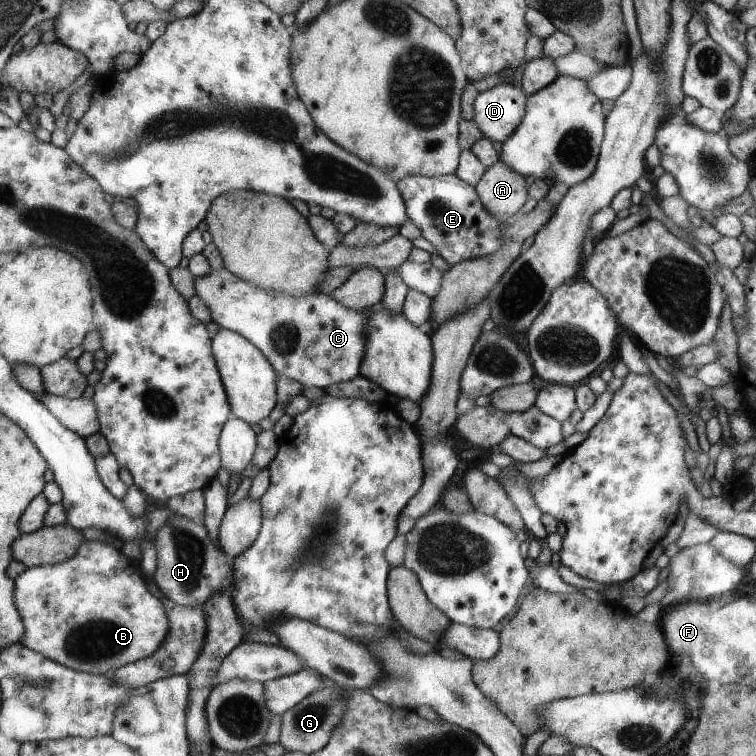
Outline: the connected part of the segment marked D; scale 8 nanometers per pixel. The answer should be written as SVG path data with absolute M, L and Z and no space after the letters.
M511 82L492 86L475 97L472 120L483 137L505 142L522 122L526 98L524 90Z

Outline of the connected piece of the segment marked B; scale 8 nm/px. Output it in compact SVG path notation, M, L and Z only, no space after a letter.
M83 538L77 552L66 561L27 568L16 578L14 593L26 626L20 643L71 670L111 673L120 666L149 657L169 633L169 620L161 606L163 601L143 578L140 563L99 541Z

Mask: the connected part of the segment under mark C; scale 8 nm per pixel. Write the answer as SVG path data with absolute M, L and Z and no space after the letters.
M225 267L219 270L210 268L207 274L194 277L194 289L195 295L208 307L211 321L218 324L219 328L235 331L254 343L269 360L277 376L290 378L303 387L315 386L322 389L327 385L354 380L361 375L367 328L370 314L373 313L371 308L363 311L348 309L335 301L331 294L323 292L299 295L265 290L231 274Z

